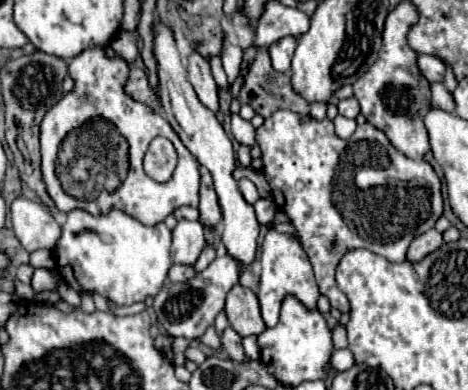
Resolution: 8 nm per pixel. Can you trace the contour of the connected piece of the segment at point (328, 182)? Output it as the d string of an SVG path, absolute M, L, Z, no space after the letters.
M277 110L263 122L263 126L257 128L257 142L261 148L263 174L271 186L273 202L295 226L297 240L313 264L319 292L325 294L331 306L343 314L349 314L351 310L347 296L335 284L335 266L343 254L353 248L367 248L389 262L403 262L411 240L431 230L443 214L441 180L431 164L403 156L387 140L387 136L369 122L357 126L353 136L343 140L335 136L333 122L329 118L315 120L313 116L303 116L291 110Z

